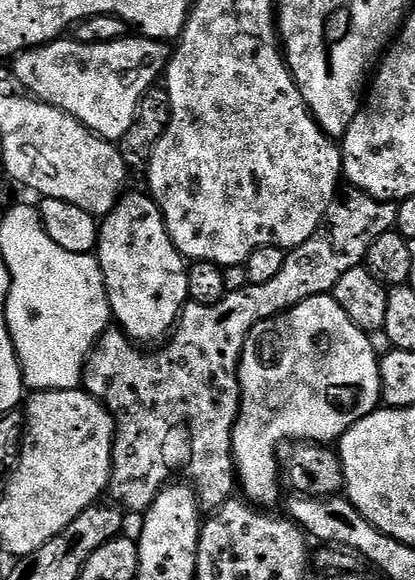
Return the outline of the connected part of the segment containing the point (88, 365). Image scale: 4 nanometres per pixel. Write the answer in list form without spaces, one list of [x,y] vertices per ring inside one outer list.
[[[353,187],[349,188],[348,191],[349,193],[345,197],[343,194],[339,199],[333,201],[332,206],[328,208],[326,215],[322,219],[320,230],[313,237],[306,239],[306,243],[302,243],[297,249],[289,249],[285,252],[282,271],[274,279],[270,279],[270,283],[265,285],[249,284],[242,291],[227,292],[222,300],[213,305],[203,305],[202,303],[189,301],[184,306],[184,312],[180,314],[180,320],[177,321],[170,340],[163,347],[157,348],[153,352],[157,352],[153,357],[147,357],[144,354],[147,352],[137,348],[119,328],[109,328],[108,332],[101,335],[100,340],[96,342],[96,346],[89,353],[88,360],[84,362],[84,380],[82,385],[94,400],[103,403],[112,412],[112,417],[116,420],[116,442],[112,445],[112,478],[108,480],[107,488],[107,492],[109,494],[112,493],[111,500],[113,502],[119,503],[125,510],[131,511],[133,509],[137,515],[143,514],[154,503],[154,499],[160,494],[160,490],[169,484],[170,479],[175,478],[172,476],[179,469],[188,469],[189,475],[192,476],[190,481],[196,490],[196,497],[200,500],[201,506],[205,510],[215,511],[221,505],[225,505],[227,501],[233,500],[235,493],[232,492],[237,492],[238,478],[236,476],[236,460],[232,458],[232,432],[236,427],[236,420],[240,414],[240,356],[250,331],[258,322],[275,317],[278,313],[285,313],[285,311],[293,309],[298,303],[302,303],[306,299],[331,294],[334,283],[338,283],[338,279],[342,279],[342,275],[346,275],[346,271],[350,271],[359,265],[364,265],[364,260],[370,251],[370,246],[374,243],[374,239],[379,239],[381,235],[386,235],[396,229],[397,206],[393,202],[377,201],[370,194]]]

